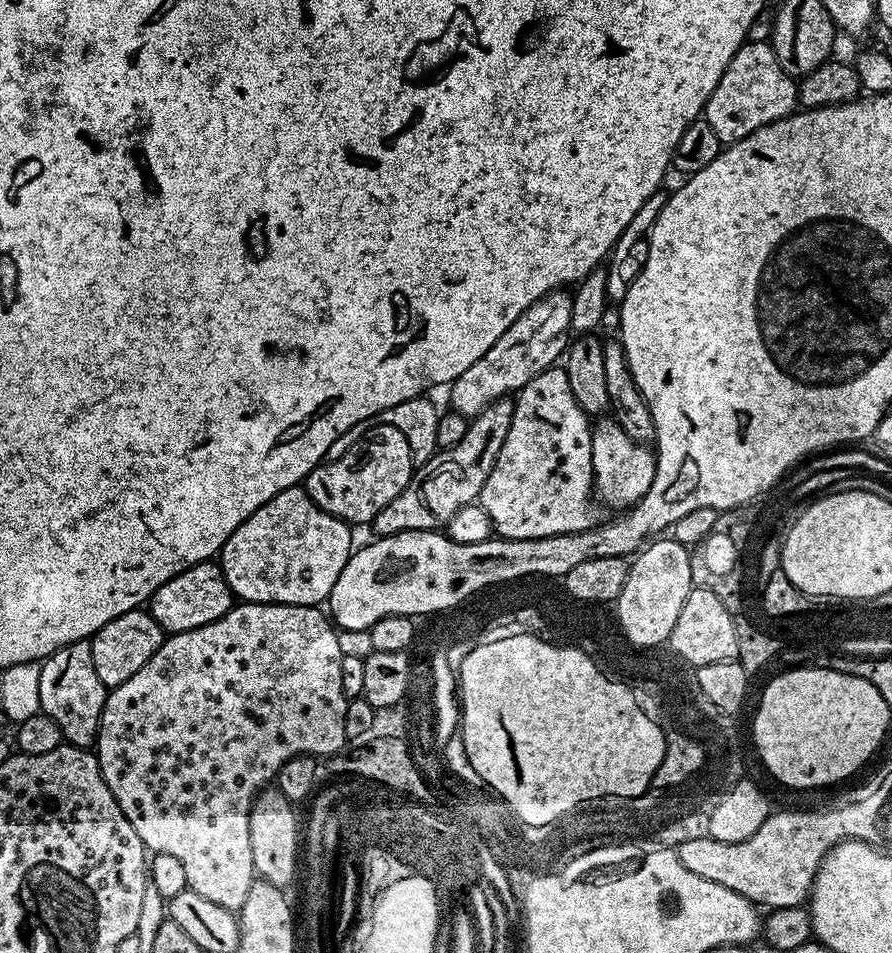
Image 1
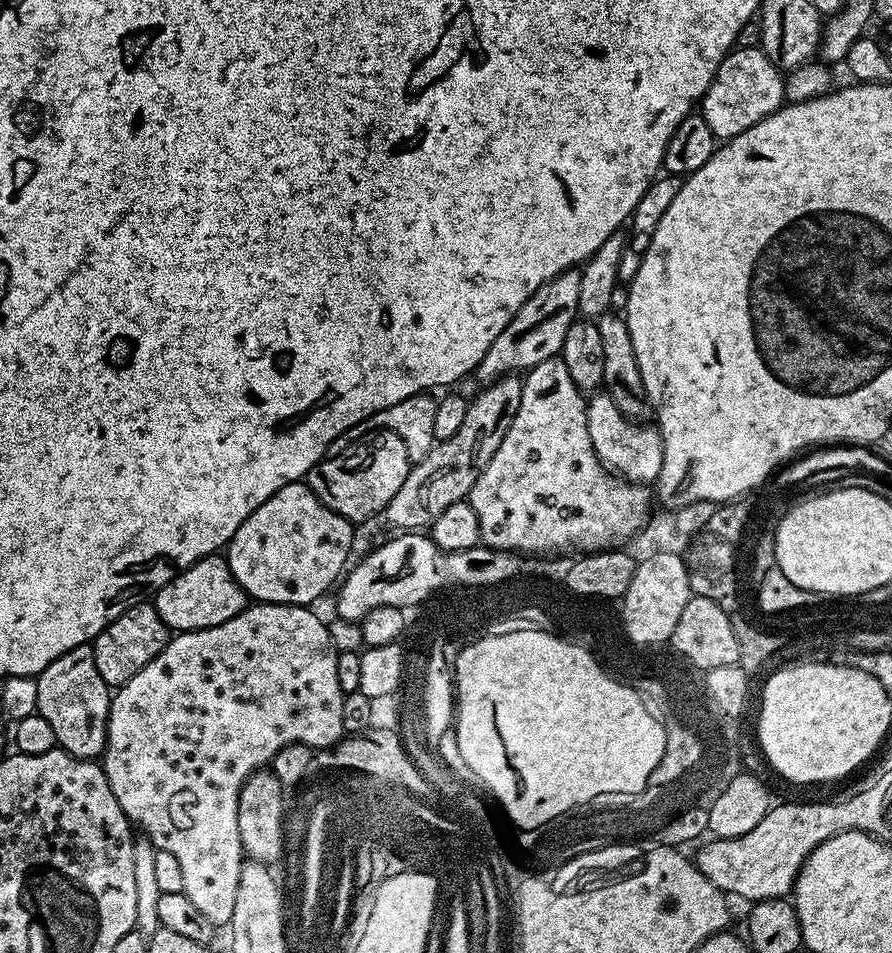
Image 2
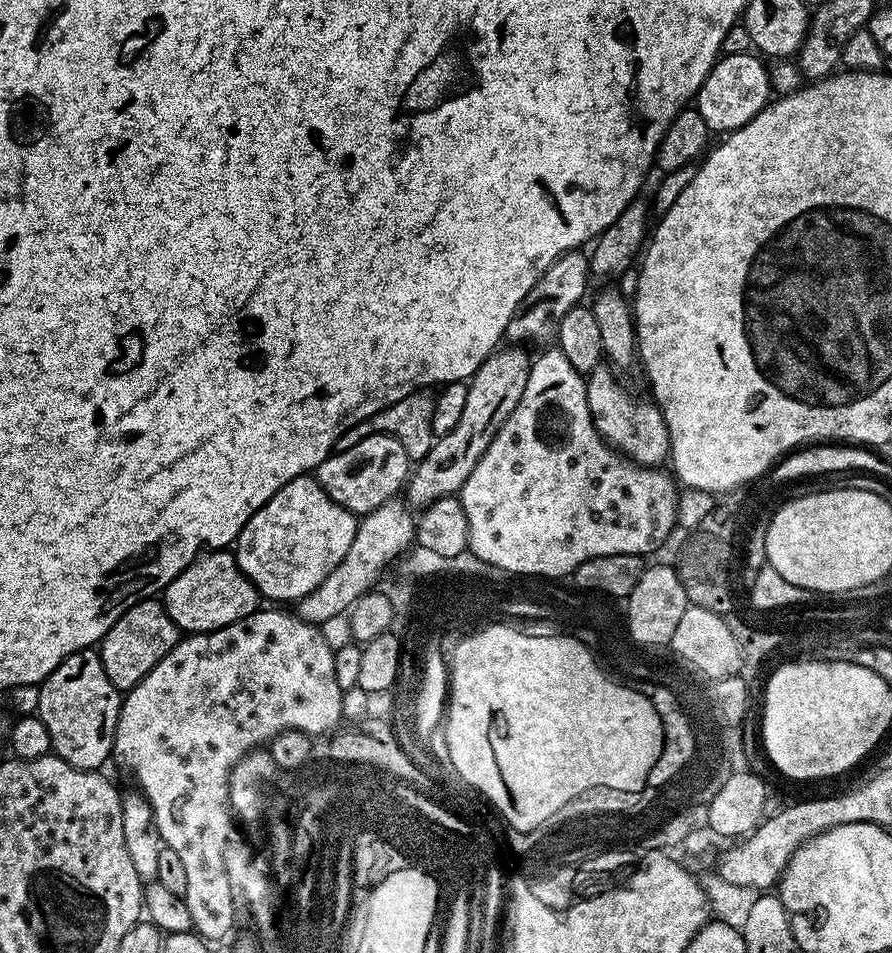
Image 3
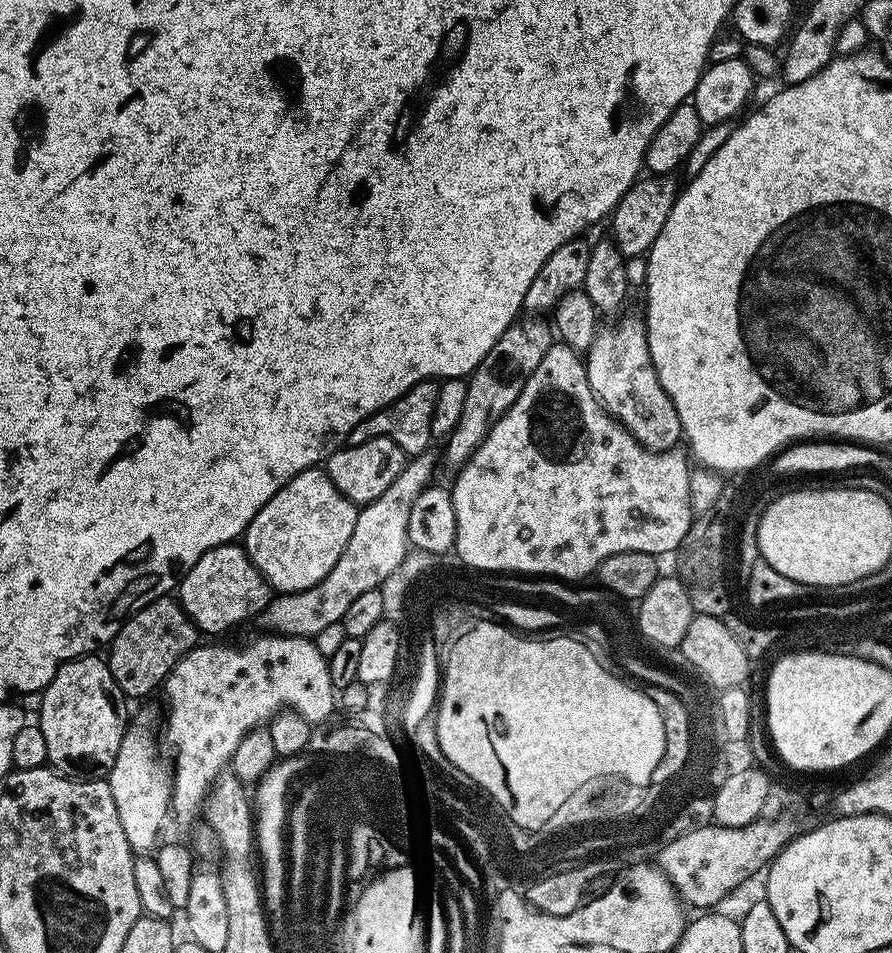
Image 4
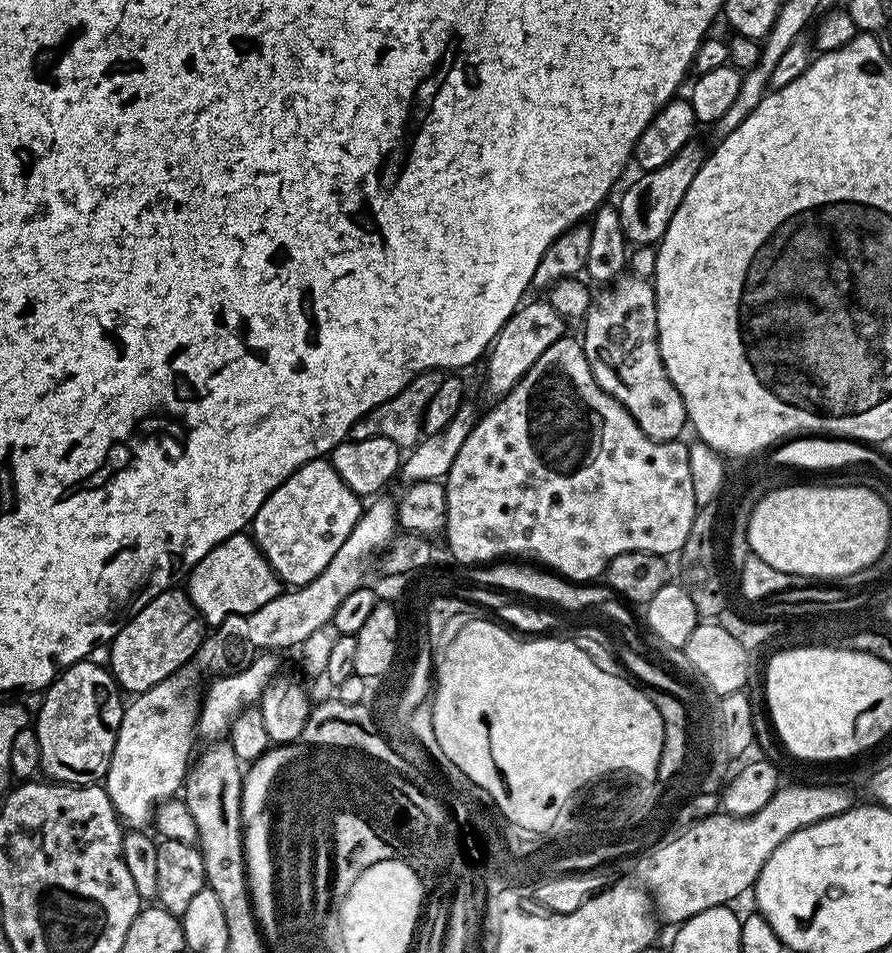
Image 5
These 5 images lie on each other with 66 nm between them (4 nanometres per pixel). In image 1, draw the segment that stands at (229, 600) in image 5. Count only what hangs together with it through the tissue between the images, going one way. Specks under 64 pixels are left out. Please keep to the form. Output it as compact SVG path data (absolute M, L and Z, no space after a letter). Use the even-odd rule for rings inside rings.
M205 562L191 564L182 574L170 578L153 594L150 611L165 633L175 634L194 630L198 626L206 626L218 618L222 618L234 606L234 597L226 578L222 574L219 563Z

